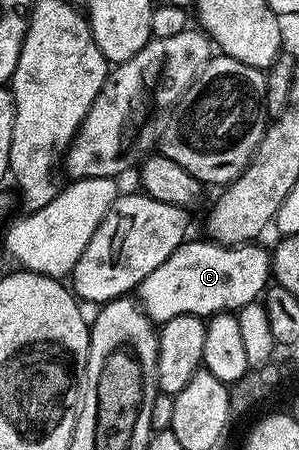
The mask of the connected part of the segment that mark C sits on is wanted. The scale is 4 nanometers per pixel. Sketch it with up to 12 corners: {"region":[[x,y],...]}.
{"region":[[187,240],[139,284],[151,322],[259,301],[269,249]]}

